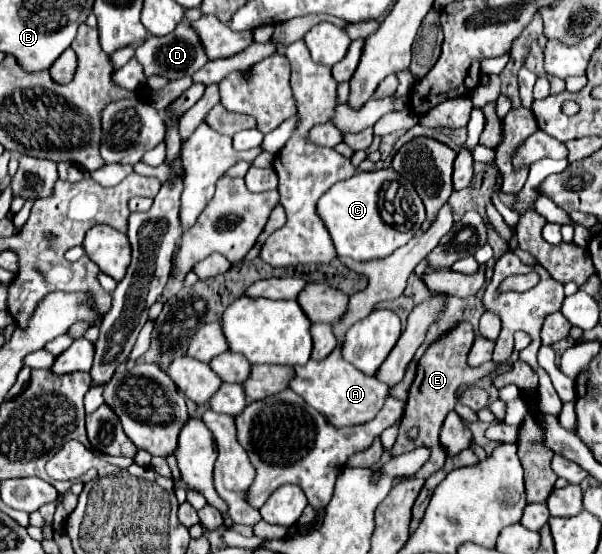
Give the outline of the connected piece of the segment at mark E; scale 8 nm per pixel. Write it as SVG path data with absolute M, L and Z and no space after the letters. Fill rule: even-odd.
M461 322L457 328L453 328L447 336L443 336L441 340L437 340L433 346L427 348L427 352L423 354L423 358L419 360L417 364L417 378L413 380L411 384L411 390L409 390L409 400L407 400L407 406L405 406L405 416L403 416L403 426L409 426L413 424L413 428L419 430L419 436L417 440L409 440L407 438L407 432L405 428L399 430L399 436L397 436L397 442L393 446L393 456L399 456L403 452L409 452L413 448L419 448L419 446L427 446L431 448L431 458L421 466L421 470L415 474L417 478L429 478L433 472L437 472L443 464L445 464L445 454L441 452L441 444L439 444L439 430L443 426L443 420L445 416L453 410L453 406L457 402L465 402L465 404L471 404L475 406L475 412L479 412L481 408L485 408L485 404L481 404L481 396L465 396L459 394L461 388L465 386L471 386L475 384L477 380L483 380L485 376L493 374L497 370L497 362L487 362L485 366L477 366L477 368L471 368L467 366L467 352L469 352L469 346L473 344L473 328L465 322Z

